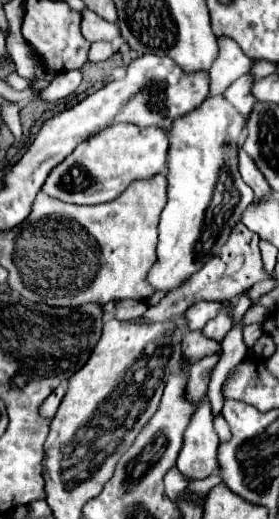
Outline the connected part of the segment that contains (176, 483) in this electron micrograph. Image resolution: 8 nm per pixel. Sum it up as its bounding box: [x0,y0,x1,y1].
[165,467,187,501]

